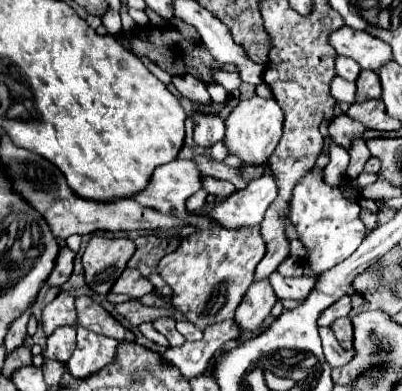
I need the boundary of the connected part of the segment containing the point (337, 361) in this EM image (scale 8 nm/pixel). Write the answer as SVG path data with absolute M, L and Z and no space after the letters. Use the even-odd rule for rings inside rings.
M321 326L321 340L323 340L325 358L327 358L327 362L329 362L333 368L345 366L345 364L351 360L353 352L351 352L351 350L343 350L343 348L337 344L337 340L335 340L335 336L333 336L333 332L331 332L331 328L323 328L323 326Z

